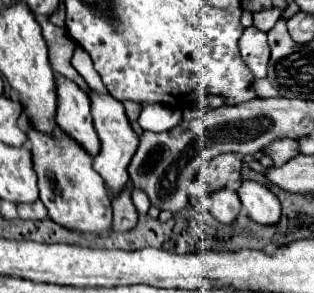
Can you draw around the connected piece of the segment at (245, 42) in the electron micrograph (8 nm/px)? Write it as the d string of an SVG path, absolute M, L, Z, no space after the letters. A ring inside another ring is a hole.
M248 27L248 29L244 29L238 47L240 47L242 59L248 65L248 69L258 79L266 77L266 65L270 59L270 47L266 41L266 33L258 31L256 27Z

